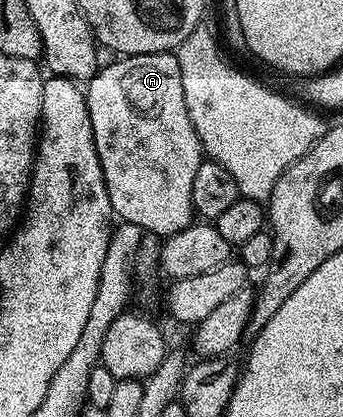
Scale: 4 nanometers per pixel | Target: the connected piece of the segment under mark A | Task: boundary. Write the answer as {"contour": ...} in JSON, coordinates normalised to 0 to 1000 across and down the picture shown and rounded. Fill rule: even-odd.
{"contour":[[[472,122],[443,132],[373,132],[338,139],[332,146],[338,151],[324,151],[315,161],[309,156],[292,158],[248,209],[259,290],[271,300],[271,338],[283,357],[283,376],[294,386],[294,415],[306,434],[306,453],[318,463],[318,492],[338,528],[399,540],[440,568],[490,568],[528,556],[557,540],[571,523],[563,501],[563,424],[574,424],[574,405],[598,386],[592,350],[580,345],[580,331],[563,309],[563,290],[551,281],[551,261],[539,252],[539,213],[528,204],[522,137],[519,129]]]}

